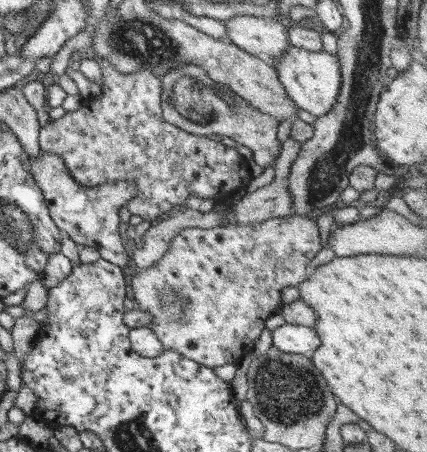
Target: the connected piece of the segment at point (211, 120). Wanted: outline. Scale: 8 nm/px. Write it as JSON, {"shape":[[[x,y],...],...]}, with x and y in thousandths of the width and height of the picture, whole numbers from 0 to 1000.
{"shape":[[[436,144],[419,157],[396,157],[375,173],[375,197],[379,268],[466,301],[539,303],[588,332],[590,354],[609,372],[637,369],[658,321],[644,301],[653,272],[644,261],[588,239],[532,190],[494,179],[471,148]]]}

